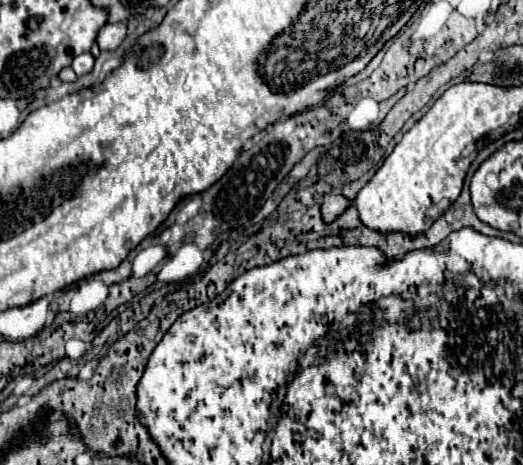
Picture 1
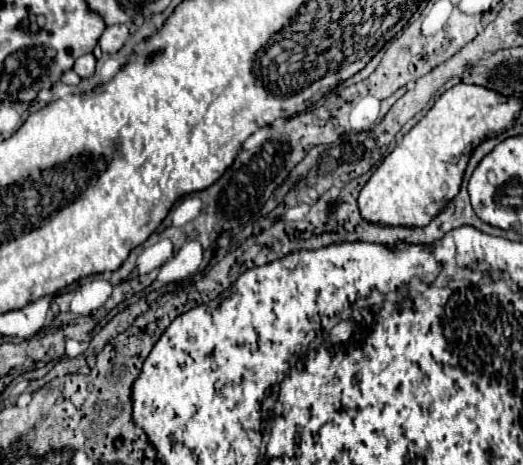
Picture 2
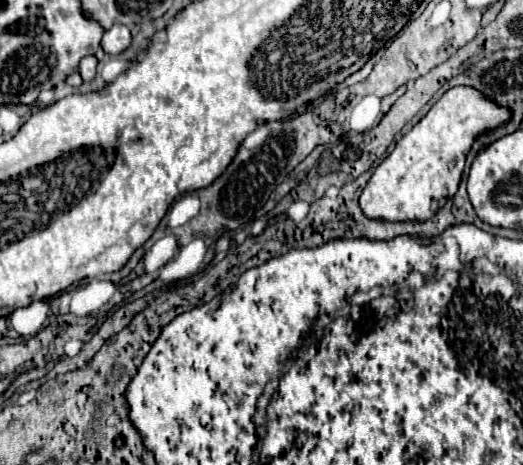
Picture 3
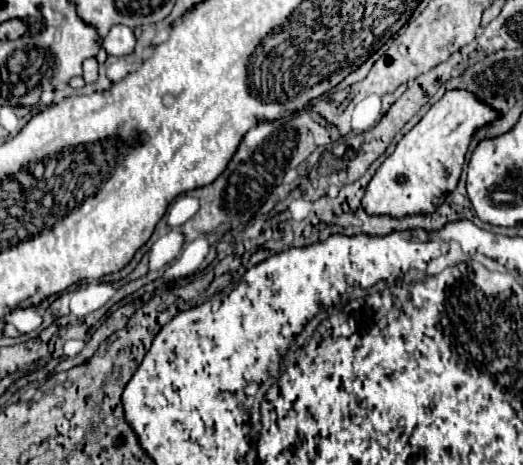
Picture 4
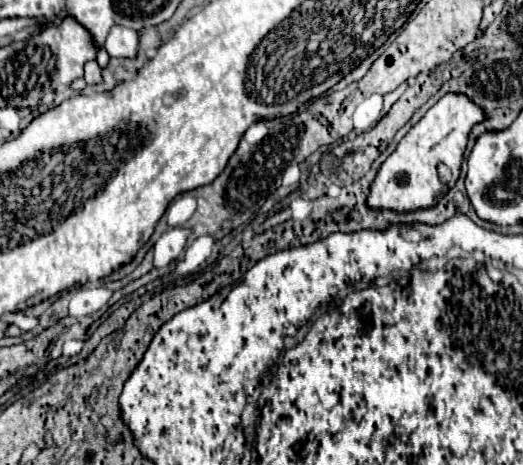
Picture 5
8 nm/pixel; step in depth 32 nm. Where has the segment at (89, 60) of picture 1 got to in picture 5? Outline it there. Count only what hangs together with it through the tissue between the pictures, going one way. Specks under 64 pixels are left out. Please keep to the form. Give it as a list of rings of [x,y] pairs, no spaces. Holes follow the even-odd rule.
[[[90,60],[88,64],[84,64],[84,80],[86,80],[86,84],[100,82],[100,66],[96,64],[96,60]]]

